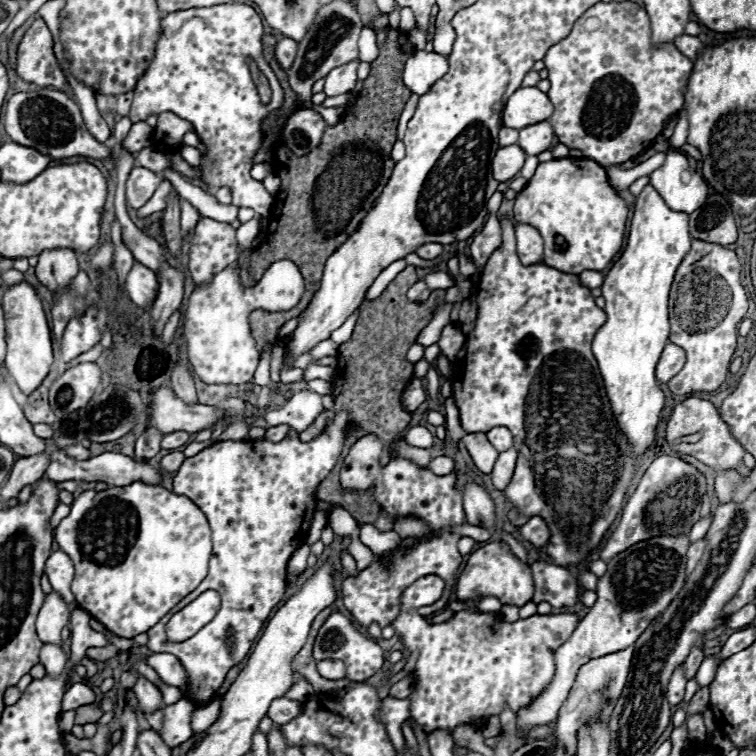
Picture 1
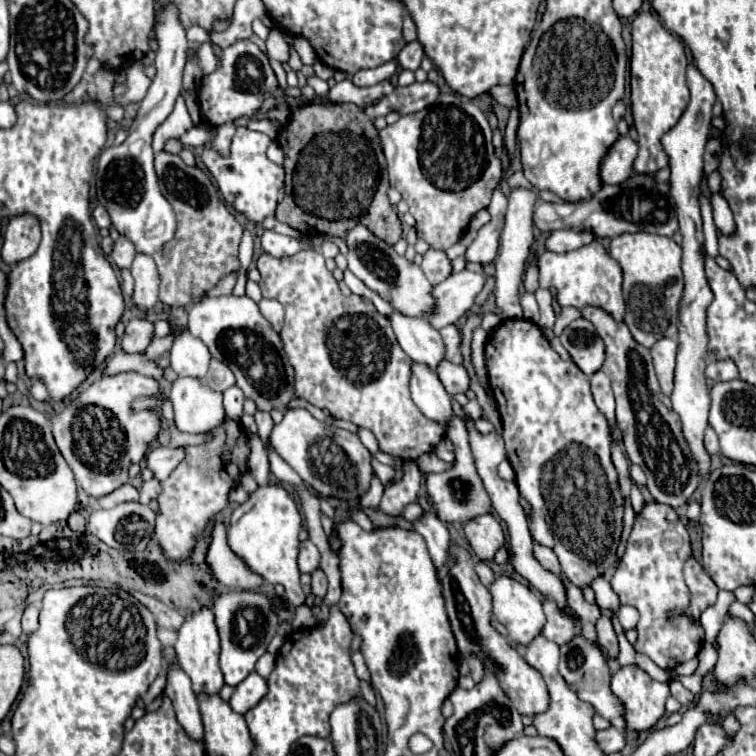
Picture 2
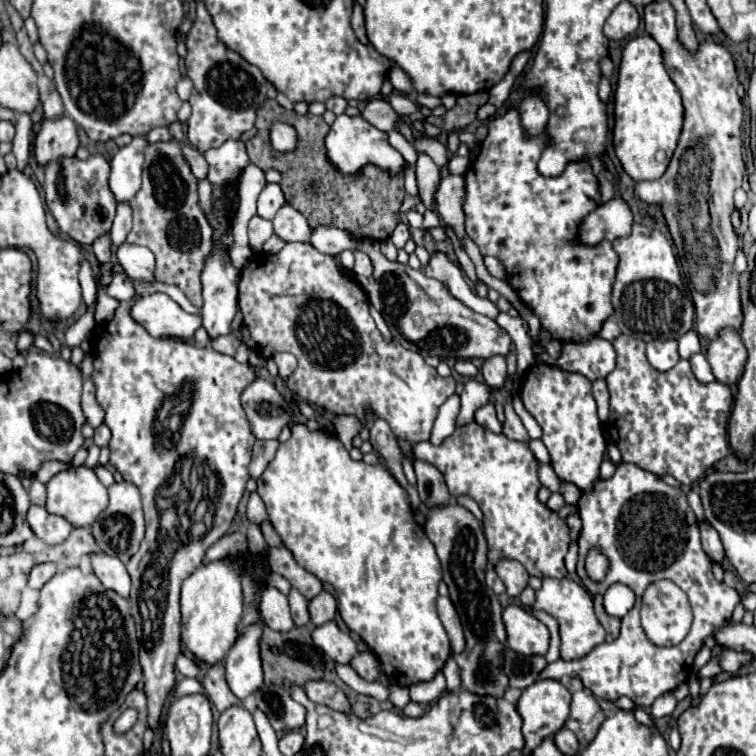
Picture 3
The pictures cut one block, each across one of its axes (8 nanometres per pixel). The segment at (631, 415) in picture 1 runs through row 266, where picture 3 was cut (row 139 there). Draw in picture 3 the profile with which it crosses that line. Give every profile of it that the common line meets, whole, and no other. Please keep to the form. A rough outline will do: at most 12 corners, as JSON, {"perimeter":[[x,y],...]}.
{"perimeter":[[650,36],[618,70],[614,152],[632,180],[665,173],[682,98]]}

